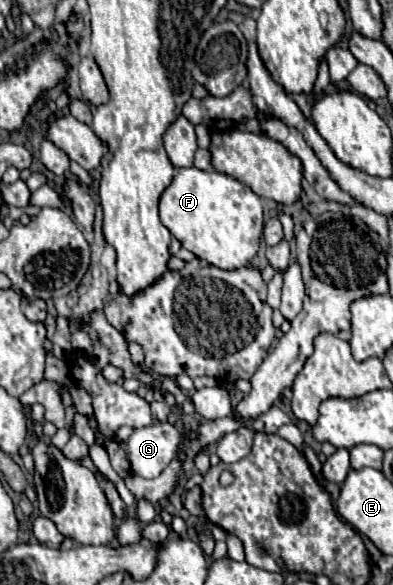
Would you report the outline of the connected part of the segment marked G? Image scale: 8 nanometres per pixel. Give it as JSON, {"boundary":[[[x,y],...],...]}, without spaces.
{"boundary":[[[154,422],[146,428],[136,428],[126,444],[130,470],[142,478],[158,478],[178,450],[180,432],[170,422]]]}

